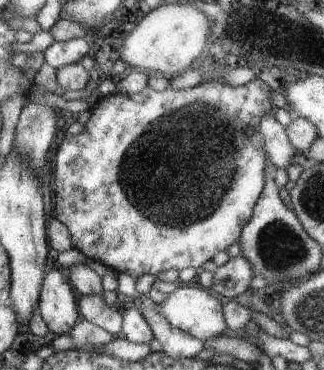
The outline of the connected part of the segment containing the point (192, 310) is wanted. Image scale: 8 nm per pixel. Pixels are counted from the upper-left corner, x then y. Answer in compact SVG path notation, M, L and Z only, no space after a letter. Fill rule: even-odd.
M193 282L182 284L172 293L169 293L166 300L158 304L158 308L160 308L162 316L172 322L174 328L179 328L194 338L208 343L224 335L224 330L227 327L224 303L224 301L218 300L216 296L212 296L206 287L198 286Z

